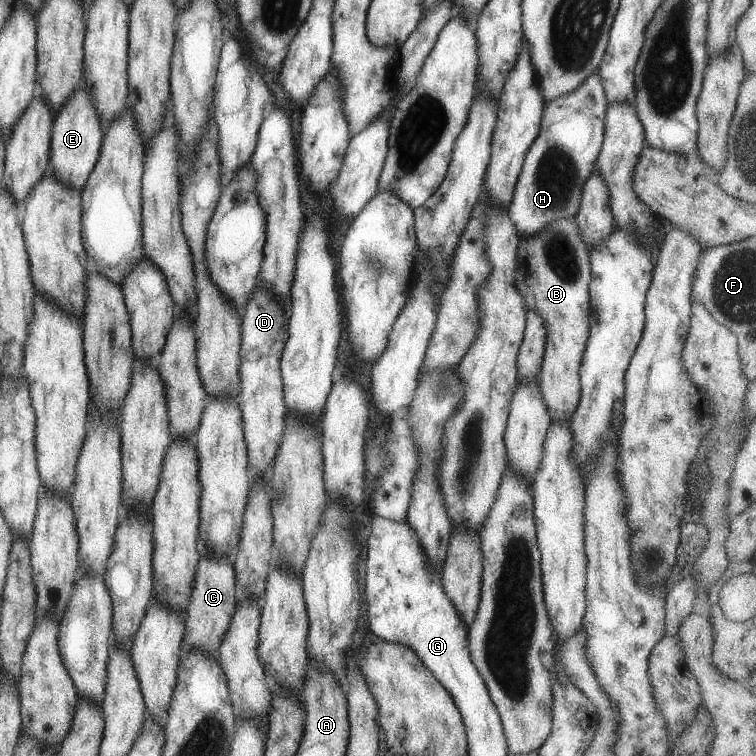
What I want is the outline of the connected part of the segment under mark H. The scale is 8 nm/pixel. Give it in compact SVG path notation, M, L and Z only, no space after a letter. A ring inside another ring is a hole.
M597 69L593 70L573 92L567 92L563 96L555 96L552 100L544 102L539 132L529 148L525 150L511 202L507 206L509 219L513 222L513 227L517 230L519 237L527 236L529 238L529 236L541 232L541 228L545 228L545 224L549 224L549 220L557 220L561 216L575 217L577 213L581 186L587 180L587 176L593 172L604 134L607 103L603 82L601 82L597 71Z

